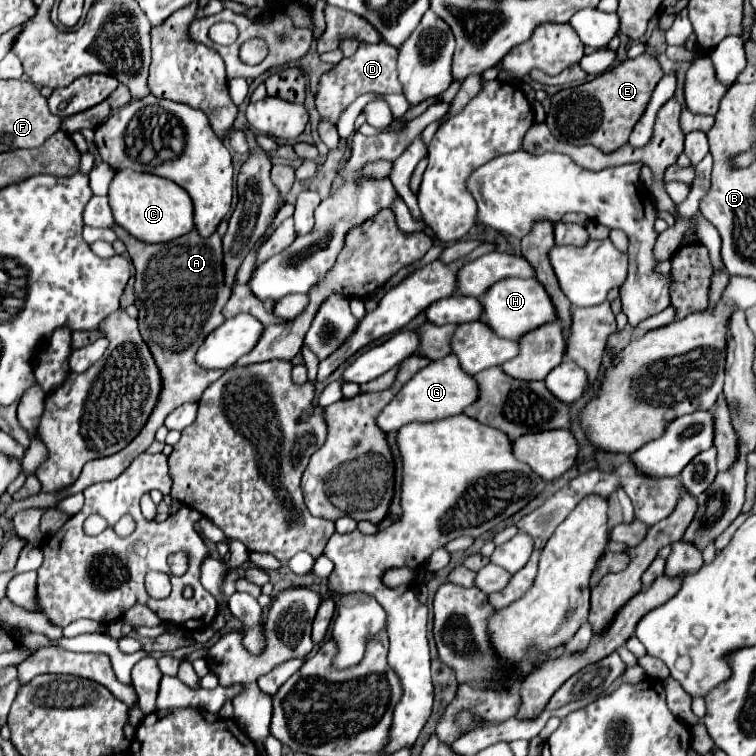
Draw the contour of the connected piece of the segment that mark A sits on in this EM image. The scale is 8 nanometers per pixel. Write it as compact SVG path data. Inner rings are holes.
M114 224L112 230L116 232L118 240L124 242L130 254L130 260L136 268L136 306L140 310L140 316L138 316L140 334L144 342L150 346L164 380L160 400L152 416L148 418L146 426L142 428L142 432L122 452L116 452L114 456L90 460L84 466L78 480L70 484L68 488L64 488L62 492L54 492L54 494L38 492L34 496L28 496L26 500L14 500L12 504L6 506L6 512L4 512L8 520L12 520L16 512L30 510L30 508L46 510L76 492L84 492L90 484L118 478L132 464L136 456L140 456L142 452L150 448L150 444L154 442L156 430L164 424L166 416L174 408L178 408L184 402L198 402L202 398L202 392L224 374L224 370L206 370L198 366L194 360L196 350L204 342L204 338L224 322L222 308L230 298L230 288L224 284L220 236L212 234L210 238L202 238L196 230L192 230L164 244L146 244L130 236L118 224Z

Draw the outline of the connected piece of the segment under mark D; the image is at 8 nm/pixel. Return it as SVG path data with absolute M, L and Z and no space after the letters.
M360 44L358 52L350 58L342 58L332 70L324 72L318 82L318 92L316 92L316 108L320 116L328 120L338 120L340 112L356 100L360 94L366 92L402 92L402 86L396 76L396 56L398 48L394 46L374 46L374 44Z

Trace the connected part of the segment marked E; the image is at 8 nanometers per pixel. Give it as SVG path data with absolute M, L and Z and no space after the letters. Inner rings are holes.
M640 54L638 58L624 60L622 64L606 70L604 74L586 84L566 88L554 94L546 124L556 138L570 144L594 144L602 152L618 150L620 146L628 144L628 136L634 124L644 114L652 90L662 76L664 72L658 60L650 54Z

